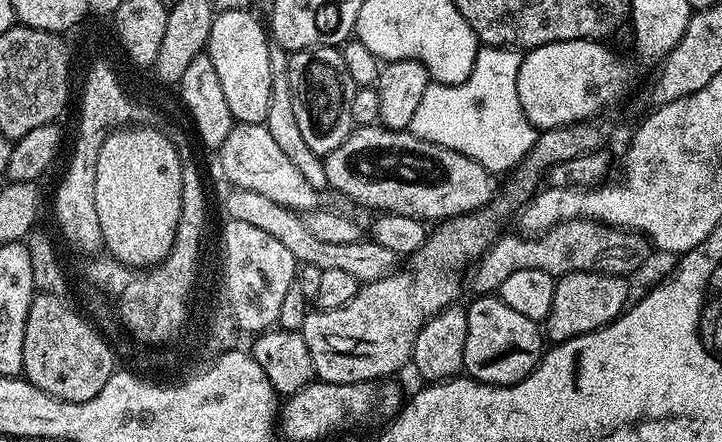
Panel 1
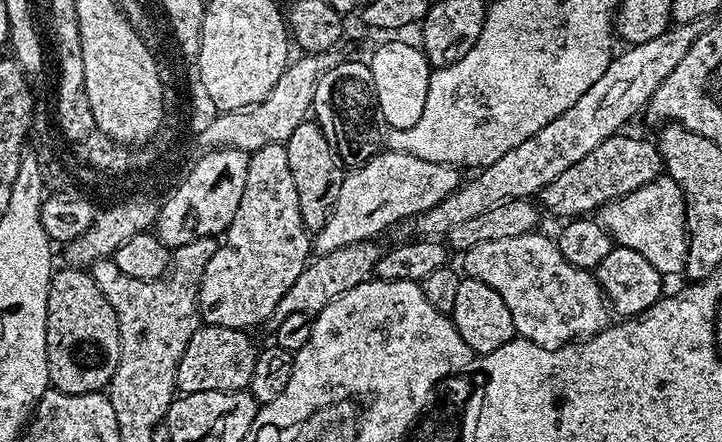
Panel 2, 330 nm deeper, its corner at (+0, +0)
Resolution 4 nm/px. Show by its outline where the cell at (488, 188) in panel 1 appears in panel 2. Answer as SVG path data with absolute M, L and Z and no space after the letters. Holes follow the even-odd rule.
M617 134L606 138L586 158L574 162L570 170L562 170L554 182L550 182L538 193L538 204L545 213L553 212L563 218L584 218L595 213L603 204L633 192L638 186L656 179L662 172L659 147L640 136Z

